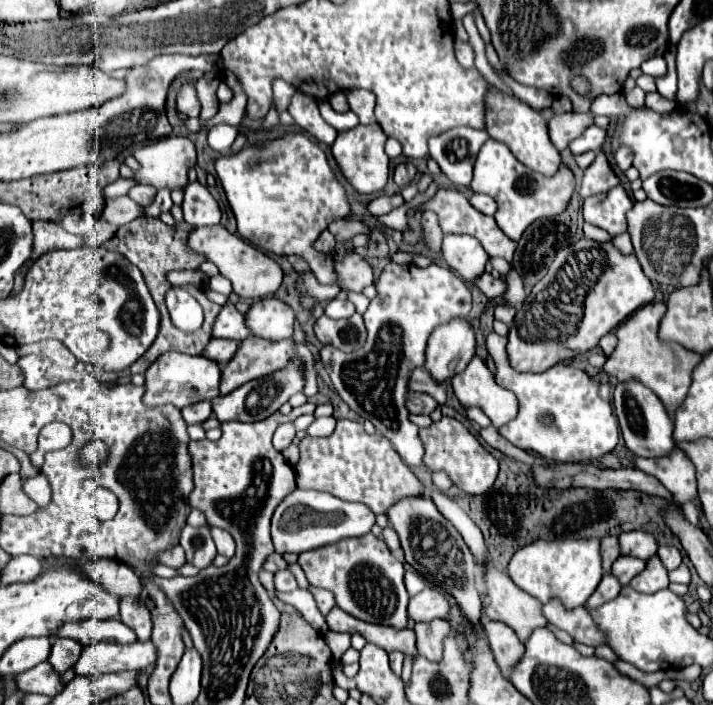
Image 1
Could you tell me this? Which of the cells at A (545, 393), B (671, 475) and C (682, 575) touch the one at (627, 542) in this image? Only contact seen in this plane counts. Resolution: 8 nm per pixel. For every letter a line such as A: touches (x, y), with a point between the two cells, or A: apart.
A: apart
B: apart
C: apart

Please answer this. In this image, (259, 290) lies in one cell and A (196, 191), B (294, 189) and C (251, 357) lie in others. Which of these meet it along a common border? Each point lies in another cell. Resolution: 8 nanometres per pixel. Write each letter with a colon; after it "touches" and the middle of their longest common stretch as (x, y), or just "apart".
A: touches (207, 225)
B: touches (254, 245)
C: apart

